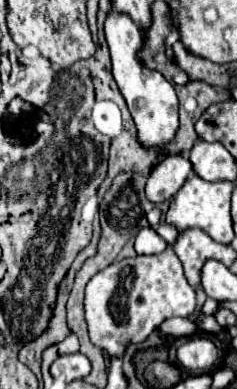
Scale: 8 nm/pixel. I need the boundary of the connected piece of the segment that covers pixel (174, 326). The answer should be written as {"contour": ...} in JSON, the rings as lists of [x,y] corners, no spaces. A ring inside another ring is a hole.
{"contour":[[[170,318],[159,326],[158,332],[175,338],[190,337],[198,332],[198,326],[185,318]]]}

